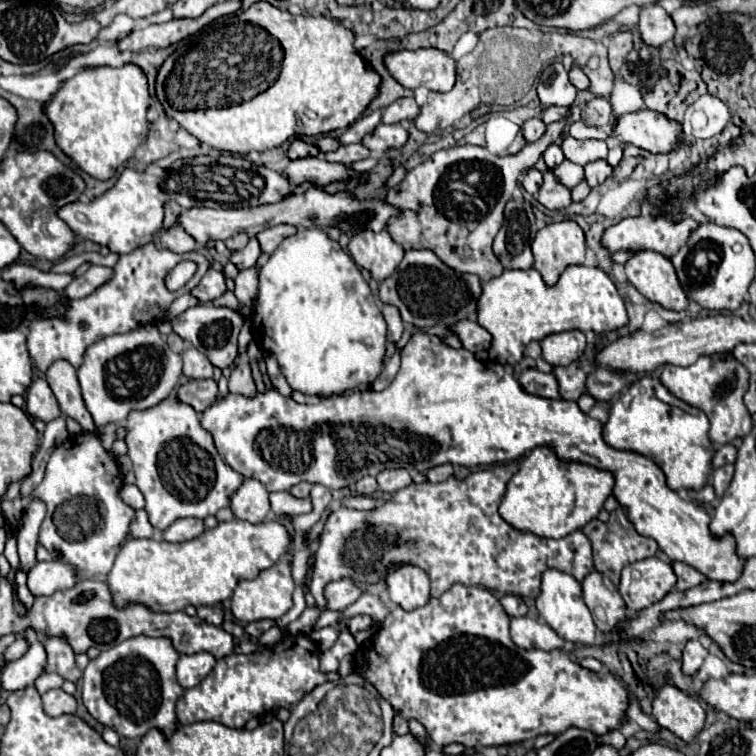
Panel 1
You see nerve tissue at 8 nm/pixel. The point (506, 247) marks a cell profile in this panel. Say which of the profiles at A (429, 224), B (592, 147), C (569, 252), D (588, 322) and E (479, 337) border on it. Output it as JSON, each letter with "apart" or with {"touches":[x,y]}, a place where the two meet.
{"A":{"touches":[496,235]},"B":"apart","C":{"touches":[531,248]},"D":{"touches":[519,268]},"E":"apart"}

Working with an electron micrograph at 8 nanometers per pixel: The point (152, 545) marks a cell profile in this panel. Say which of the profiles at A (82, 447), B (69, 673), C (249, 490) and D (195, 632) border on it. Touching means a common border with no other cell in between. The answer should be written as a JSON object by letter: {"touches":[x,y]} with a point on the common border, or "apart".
{"A":{"touches":[115,556]},"B":"apart","C":{"touches":[252,522]},"D":{"touches":[135,603]}}

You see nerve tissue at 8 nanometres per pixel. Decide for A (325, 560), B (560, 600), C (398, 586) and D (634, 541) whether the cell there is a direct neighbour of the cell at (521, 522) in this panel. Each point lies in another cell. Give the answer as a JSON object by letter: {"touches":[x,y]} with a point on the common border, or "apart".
{"A":{"touches":[522,529]},"B":"apart","C":"apart","D":{"touches":[587,522]}}

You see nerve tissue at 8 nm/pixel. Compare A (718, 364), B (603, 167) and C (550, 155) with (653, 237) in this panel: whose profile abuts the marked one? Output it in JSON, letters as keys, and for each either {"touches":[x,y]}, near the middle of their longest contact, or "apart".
{"A":"apart","B":"apart","C":"apart"}

